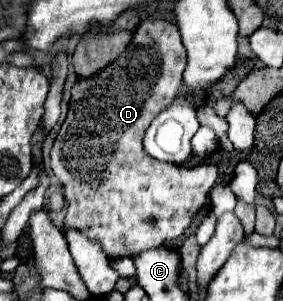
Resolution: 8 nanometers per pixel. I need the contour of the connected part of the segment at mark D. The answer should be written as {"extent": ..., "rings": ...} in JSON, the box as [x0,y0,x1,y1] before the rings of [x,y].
{"extent":[50,19,219,257],"rings":[[[146,19],[136,29],[130,47],[114,63],[90,79],[80,79],[72,89],[70,111],[52,145],[50,165],[54,175],[62,181],[68,199],[64,225],[80,229],[90,239],[98,239],[108,257],[132,257],[132,253],[142,249],[178,239],[206,203],[206,197],[219,177],[216,164],[203,163],[186,168],[150,159],[142,153],[142,135],[152,119],[176,99],[184,67],[186,51],[178,27],[170,21]]]}

